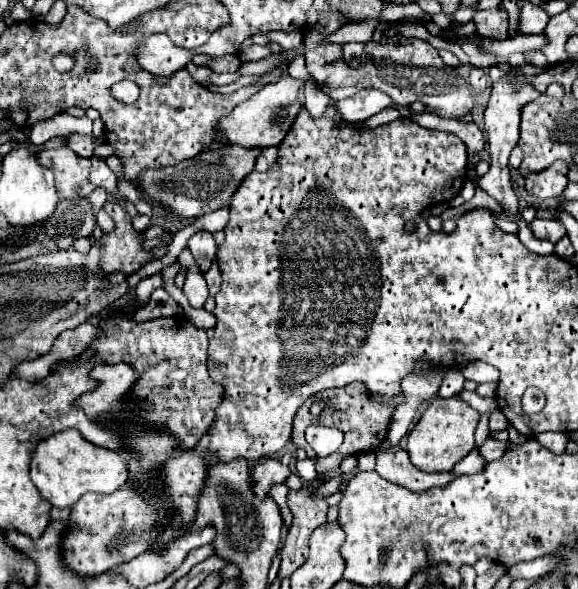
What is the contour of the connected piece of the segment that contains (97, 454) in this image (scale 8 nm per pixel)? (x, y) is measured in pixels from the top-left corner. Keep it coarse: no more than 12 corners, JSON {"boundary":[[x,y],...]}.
{"boundary":[[78,429],[42,439],[30,479],[48,503],[114,493],[126,455]]}

